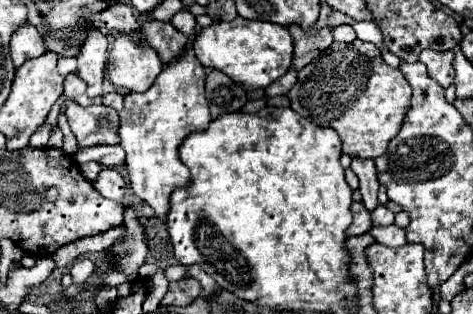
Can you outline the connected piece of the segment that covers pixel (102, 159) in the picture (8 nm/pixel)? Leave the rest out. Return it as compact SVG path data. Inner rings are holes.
M95 145L95 147L85 147L75 153L77 163L89 163L97 161L105 167L117 167L119 163L125 163L125 151L121 145Z

